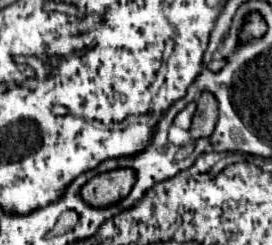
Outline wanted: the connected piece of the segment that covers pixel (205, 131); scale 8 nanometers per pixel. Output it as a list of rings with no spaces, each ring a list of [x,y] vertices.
[[[204,92],[198,100],[198,108],[196,108],[196,114],[192,118],[190,138],[192,140],[208,138],[214,132],[216,122],[218,122],[218,102],[212,94]]]

